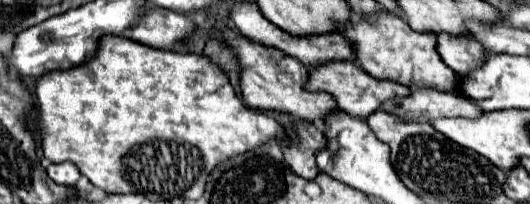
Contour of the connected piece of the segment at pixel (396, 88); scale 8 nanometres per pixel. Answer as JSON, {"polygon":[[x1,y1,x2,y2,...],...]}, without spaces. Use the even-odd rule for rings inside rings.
{"polygon":[[331,60,331,62,325,62,325,66,323,64,315,66,313,70,309,70,309,80,307,80,305,88,311,92,319,90,319,92,331,94,341,110,347,110,349,114,355,114,359,118,367,118,371,112,381,108,383,100,387,100,387,98,407,96,407,86,401,86,393,80,371,78,363,68,357,68,355,62,351,62,351,60]]}

